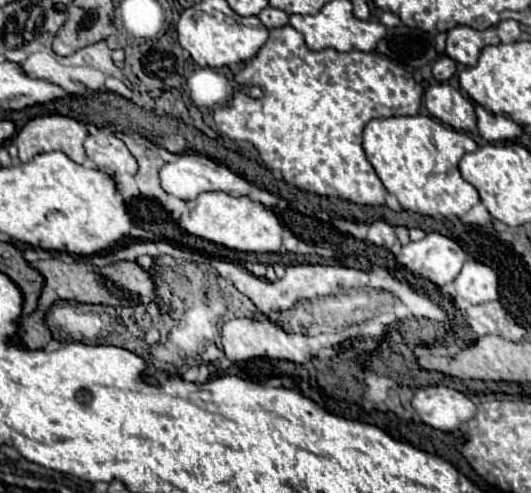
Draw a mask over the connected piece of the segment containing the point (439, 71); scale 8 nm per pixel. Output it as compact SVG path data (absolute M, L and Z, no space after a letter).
M441 56L433 66L433 78L437 82L447 82L453 74L455 74L455 60L451 60L449 56Z

